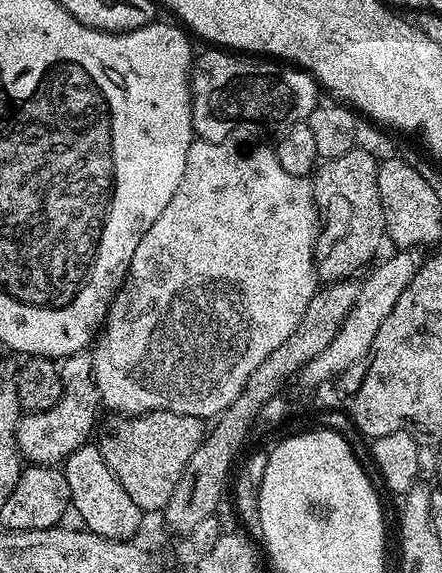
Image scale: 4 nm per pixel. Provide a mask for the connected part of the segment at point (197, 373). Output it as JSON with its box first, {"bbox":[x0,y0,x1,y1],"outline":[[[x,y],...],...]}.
{"bbox":[92,139,320,419],"outline":[[[195,139],[188,147],[188,155],[184,163],[184,175],[180,179],[180,187],[176,187],[176,195],[168,199],[168,207],[160,211],[160,219],[148,227],[144,239],[136,247],[136,255],[132,255],[130,270],[118,287],[118,293],[110,304],[110,312],[92,345],[94,359],[94,378],[98,388],[101,404],[110,408],[114,415],[137,415],[152,411],[172,411],[184,415],[196,415],[203,419],[214,419],[221,415],[240,395],[240,391],[248,383],[252,371],[296,331],[296,323],[300,323],[300,315],[304,315],[304,307],[312,299],[316,288],[316,270],[314,268],[314,245],[320,232],[318,205],[314,201],[314,187],[307,178],[288,175],[284,167],[280,167],[280,159],[276,159],[273,148],[266,143],[245,145],[245,140],[203,141]]]}

